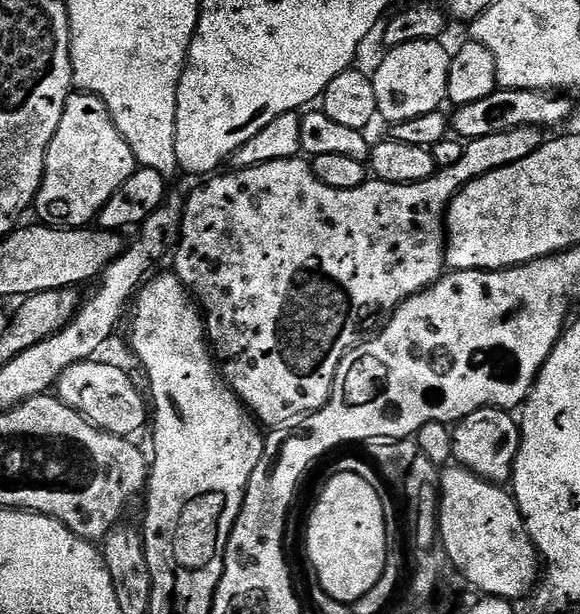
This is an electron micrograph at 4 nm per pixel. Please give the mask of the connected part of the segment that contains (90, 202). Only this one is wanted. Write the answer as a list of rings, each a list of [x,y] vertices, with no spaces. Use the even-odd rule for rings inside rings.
[[[73,92],[62,112],[62,124],[50,140],[44,161],[40,191],[34,199],[34,211],[41,223],[61,228],[84,228],[99,215],[101,208],[130,180],[138,168],[137,151],[114,124],[106,104],[93,94]]]

